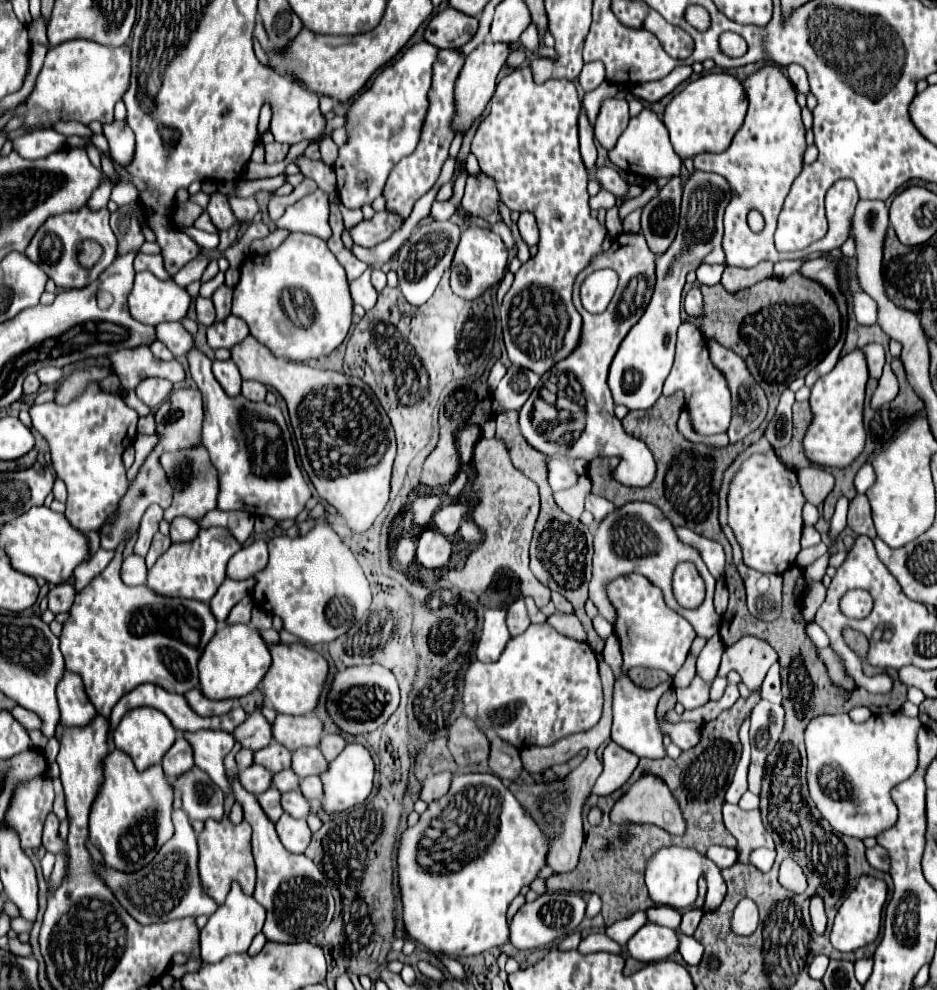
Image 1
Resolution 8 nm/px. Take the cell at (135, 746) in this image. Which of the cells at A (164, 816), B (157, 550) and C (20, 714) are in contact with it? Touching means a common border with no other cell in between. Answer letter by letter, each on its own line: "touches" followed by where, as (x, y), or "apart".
A: touches (133, 762)
B: apart
C: apart

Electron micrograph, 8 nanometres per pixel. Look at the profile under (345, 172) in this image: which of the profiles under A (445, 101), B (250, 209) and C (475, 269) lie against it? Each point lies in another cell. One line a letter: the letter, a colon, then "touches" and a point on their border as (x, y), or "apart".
A: touches (422, 125)
B: apart
C: apart

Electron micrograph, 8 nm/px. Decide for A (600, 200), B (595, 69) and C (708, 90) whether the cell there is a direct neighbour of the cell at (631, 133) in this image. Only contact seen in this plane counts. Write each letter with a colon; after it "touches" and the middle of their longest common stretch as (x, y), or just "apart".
A: apart
B: apart
C: touches (670, 140)

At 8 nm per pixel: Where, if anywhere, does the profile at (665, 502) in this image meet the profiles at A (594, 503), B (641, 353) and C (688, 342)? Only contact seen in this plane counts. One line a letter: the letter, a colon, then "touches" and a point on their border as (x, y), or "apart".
A: touches (607, 499)
B: touches (646, 408)
C: touches (683, 400)

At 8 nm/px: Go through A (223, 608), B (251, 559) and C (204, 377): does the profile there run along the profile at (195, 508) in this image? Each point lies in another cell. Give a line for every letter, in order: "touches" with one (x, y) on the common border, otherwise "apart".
A: apart
B: apart
C: touches (216, 470)

